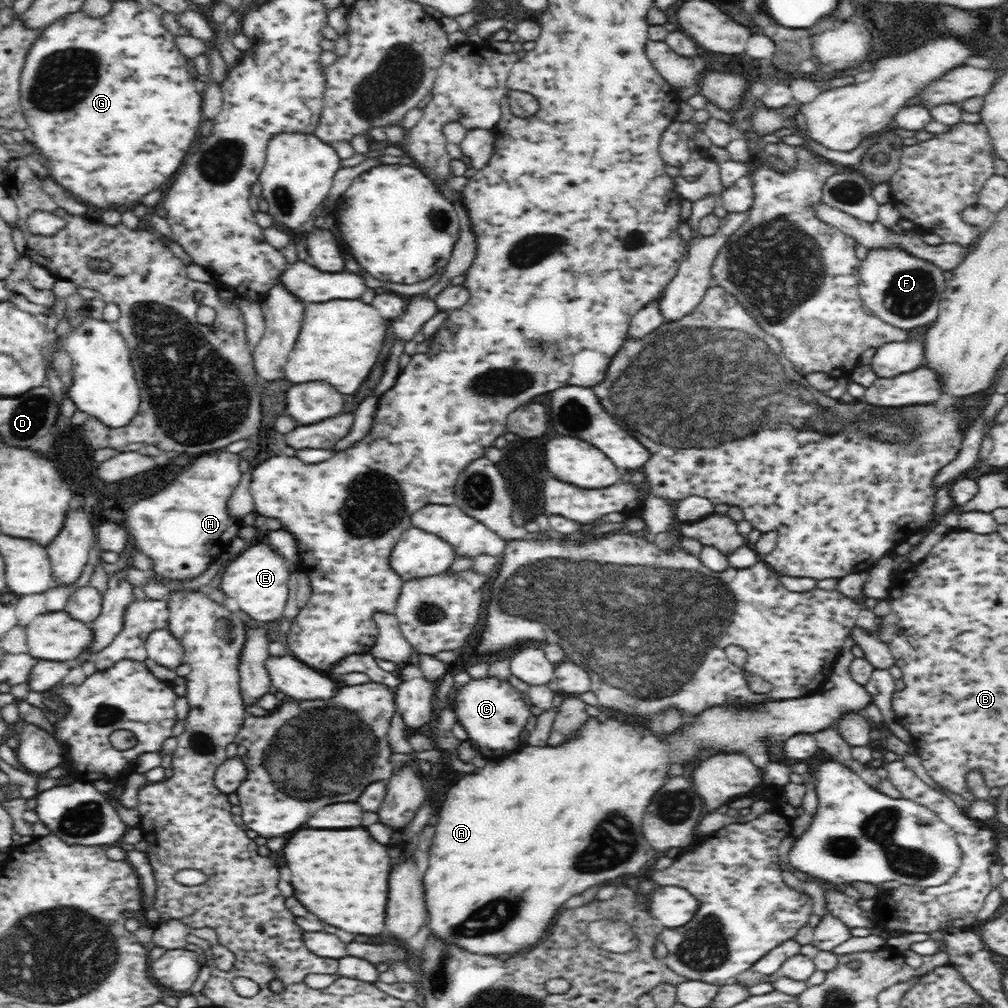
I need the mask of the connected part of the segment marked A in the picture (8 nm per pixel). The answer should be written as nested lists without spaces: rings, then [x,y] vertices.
[[[850,630],[850,634],[846,637],[844,646],[830,672],[830,677],[833,678],[835,685],[833,689],[826,691],[827,695],[818,694],[794,700],[763,699],[758,700],[758,702],[745,701],[740,704],[736,702],[716,704],[716,706],[704,708],[704,712],[696,713],[694,718],[691,717],[688,720],[688,724],[682,724],[678,730],[674,730],[674,734],[664,734],[664,736],[652,734],[644,726],[638,726],[636,722],[628,722],[628,720],[622,720],[622,718],[616,718],[616,716],[608,716],[604,720],[589,716],[588,720],[584,720],[582,727],[572,732],[562,744],[546,746],[522,745],[522,750],[512,752],[510,758],[504,756],[500,759],[488,760],[485,766],[476,773],[470,773],[462,777],[456,783],[456,786],[448,791],[446,802],[442,804],[442,810],[438,814],[440,818],[438,818],[436,836],[434,836],[432,848],[430,848],[430,864],[423,878],[425,901],[428,906],[428,912],[431,915],[430,924],[426,928],[427,932],[436,932],[436,935],[444,938],[446,942],[458,944],[480,954],[496,955],[508,952],[512,956],[514,952],[522,952],[524,949],[534,946],[545,934],[545,929],[549,926],[558,908],[569,898],[588,890],[588,888],[592,888],[592,886],[596,886],[596,884],[604,884],[608,880],[614,880],[614,878],[624,876],[624,874],[634,874],[648,860],[656,858],[656,852],[650,848],[650,844],[646,842],[646,838],[642,834],[642,818],[648,808],[648,804],[656,796],[656,792],[664,786],[664,778],[666,776],[670,778],[670,776],[674,775],[673,770],[670,770],[670,764],[696,764],[696,762],[700,764],[708,756],[724,754],[742,755],[756,766],[766,766],[770,761],[776,760],[775,752],[787,738],[797,734],[810,734],[823,730],[825,727],[834,726],[834,722],[840,712],[858,710],[858,708],[862,710],[871,703],[868,691],[853,679],[851,673],[851,664],[856,658],[851,650],[856,644],[853,630]]]

